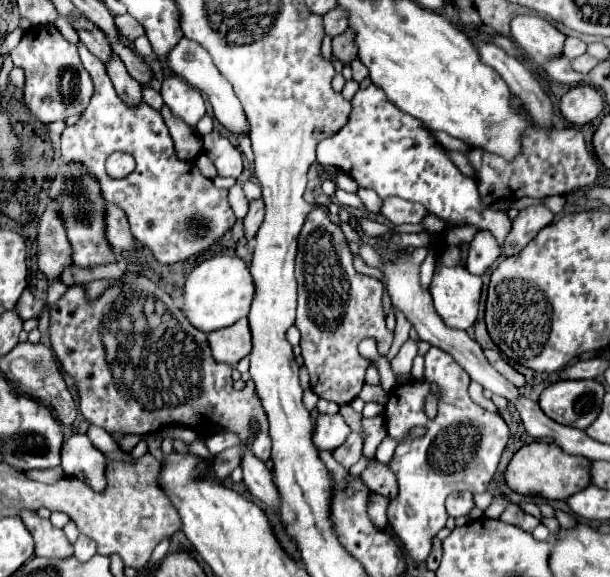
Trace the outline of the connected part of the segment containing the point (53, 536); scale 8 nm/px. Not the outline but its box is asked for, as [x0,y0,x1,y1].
[18,508,72,558]

